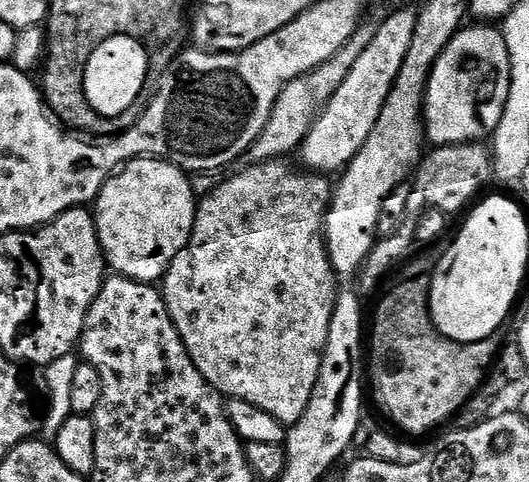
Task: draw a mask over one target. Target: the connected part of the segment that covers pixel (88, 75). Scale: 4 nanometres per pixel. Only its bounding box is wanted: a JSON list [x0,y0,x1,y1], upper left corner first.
[84,34,148,118]

